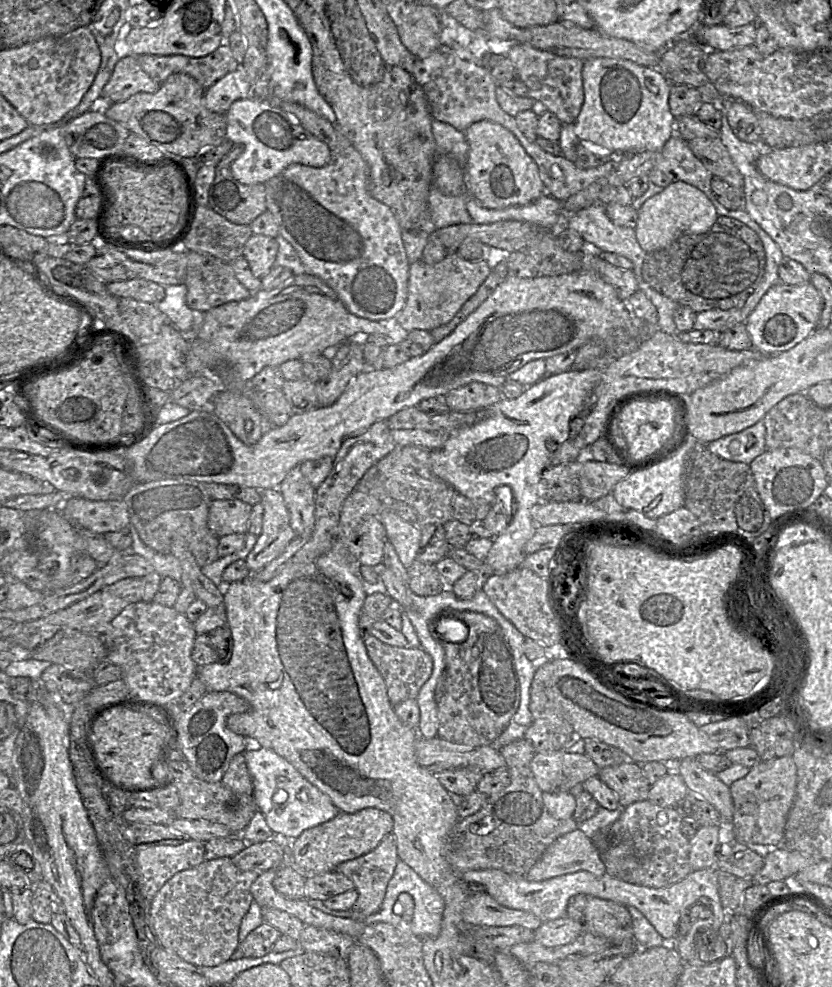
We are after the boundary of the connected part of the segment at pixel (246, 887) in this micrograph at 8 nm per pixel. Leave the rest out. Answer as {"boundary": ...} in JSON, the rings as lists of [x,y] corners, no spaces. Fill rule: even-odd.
{"boundary":[[[230,857],[205,860],[193,868],[176,873],[151,901],[151,928],[158,945],[197,967],[215,967],[230,960],[239,945],[241,921],[254,902],[250,888],[258,876],[254,871],[240,870]]]}

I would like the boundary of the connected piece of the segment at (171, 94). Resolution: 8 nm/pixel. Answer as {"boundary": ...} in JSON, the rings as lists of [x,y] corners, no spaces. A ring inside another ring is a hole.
{"boundary":[[[172,74],[153,93],[138,93],[125,101],[110,104],[104,115],[122,124],[129,132],[163,153],[179,158],[199,156],[207,148],[226,140],[225,114],[214,113],[203,105],[205,89],[186,74]]]}

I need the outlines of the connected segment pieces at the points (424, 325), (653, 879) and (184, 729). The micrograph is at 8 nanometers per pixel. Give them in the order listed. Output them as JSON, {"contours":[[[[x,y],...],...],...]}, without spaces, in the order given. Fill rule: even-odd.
{"contours":[[[[457,253],[435,264],[426,264],[422,260],[411,263],[406,303],[396,316],[398,324],[408,332],[431,331],[447,324],[465,302],[477,292],[491,272],[492,268],[486,260],[469,261]]],[[[648,799],[635,802],[621,810],[620,816],[610,826],[614,840],[631,840],[633,855],[639,860],[639,867],[620,879],[635,885],[663,888],[675,884],[692,872],[689,861],[689,839],[681,832],[683,817],[675,807],[661,807]]],[[[207,691],[189,710],[177,718],[178,744],[182,750],[185,761],[195,774],[206,782],[221,782],[230,761],[238,753],[244,753],[247,749],[259,750],[260,745],[251,743],[246,737],[232,732],[226,725],[226,719],[237,713],[249,711],[250,704],[243,698],[231,692]]]]}

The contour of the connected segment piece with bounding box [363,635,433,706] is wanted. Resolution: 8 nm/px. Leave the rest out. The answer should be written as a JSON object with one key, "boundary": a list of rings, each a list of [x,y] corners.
{"boundary":[[[372,635],[363,638],[368,656],[382,675],[387,688],[388,698],[393,706],[417,698],[421,687],[432,674],[431,656],[420,648],[396,647],[385,644]]]}

